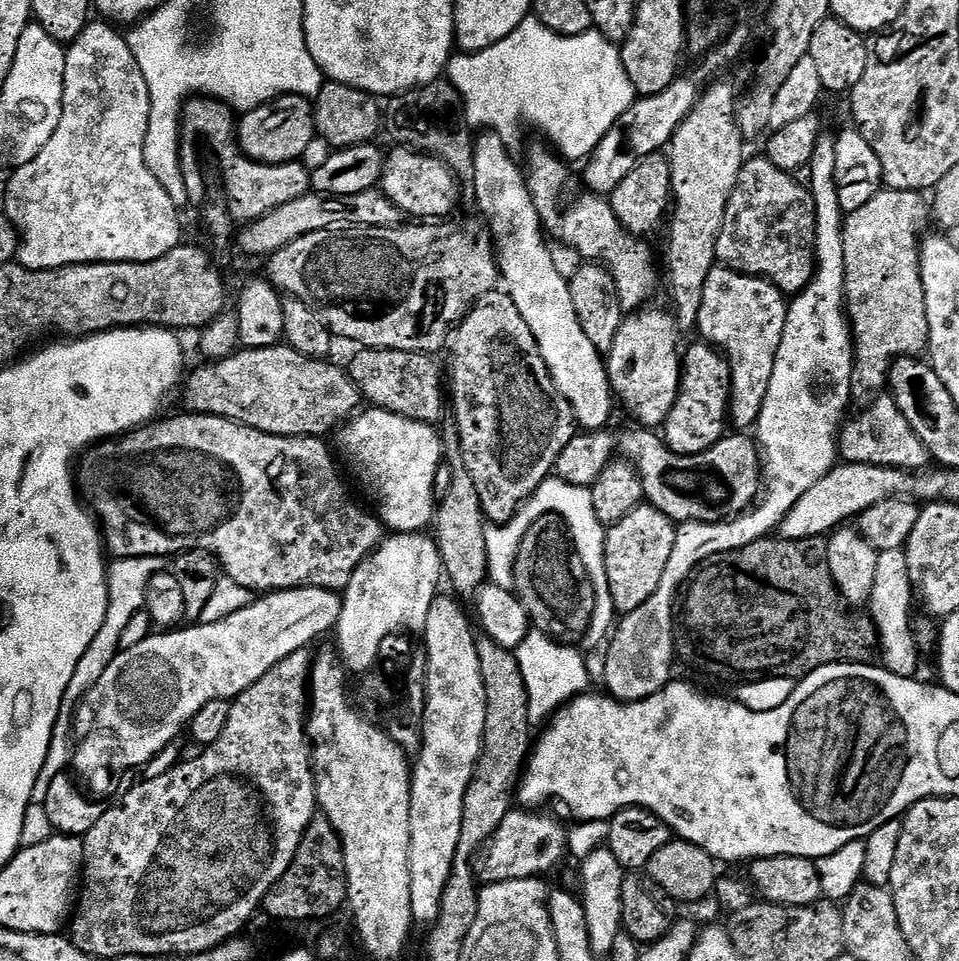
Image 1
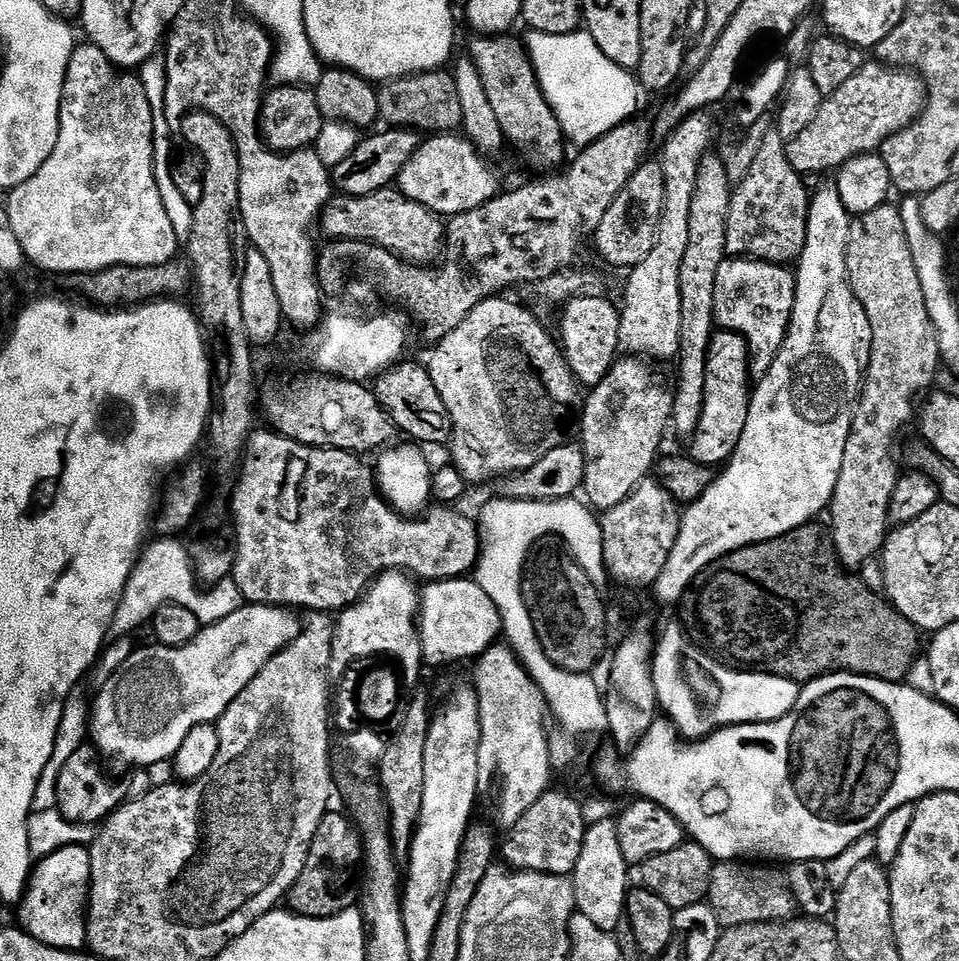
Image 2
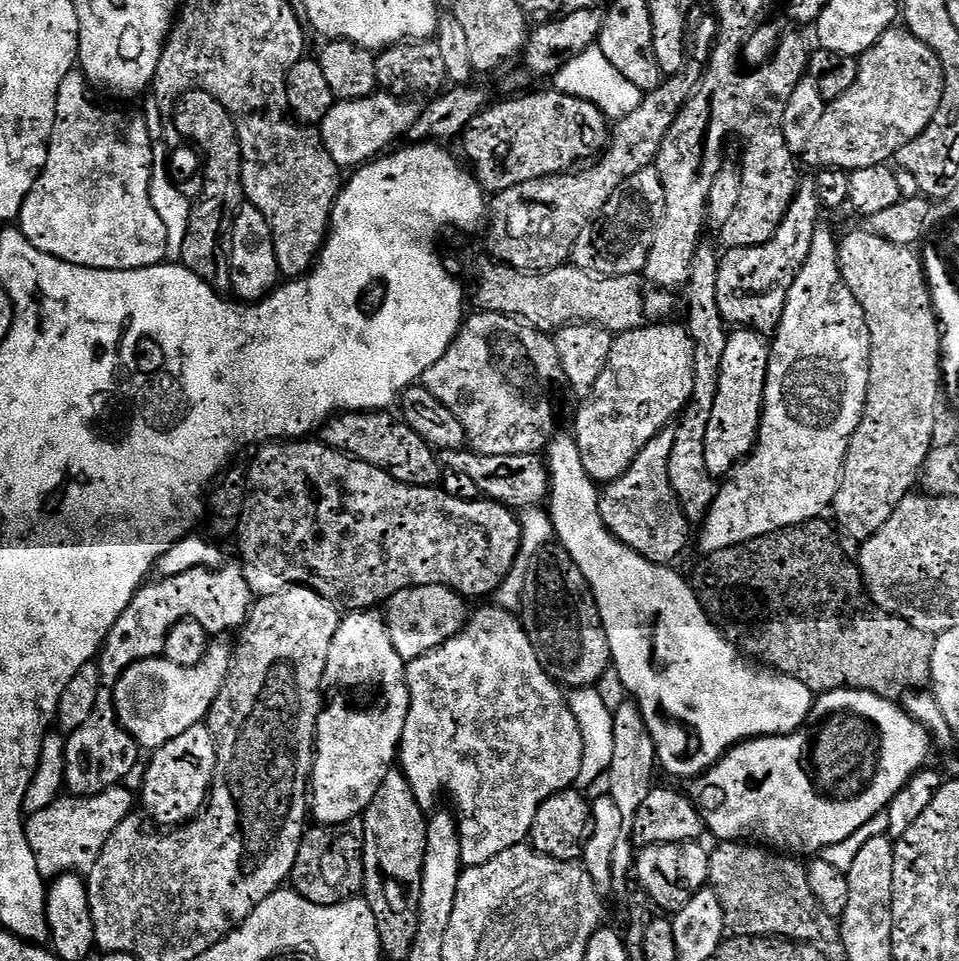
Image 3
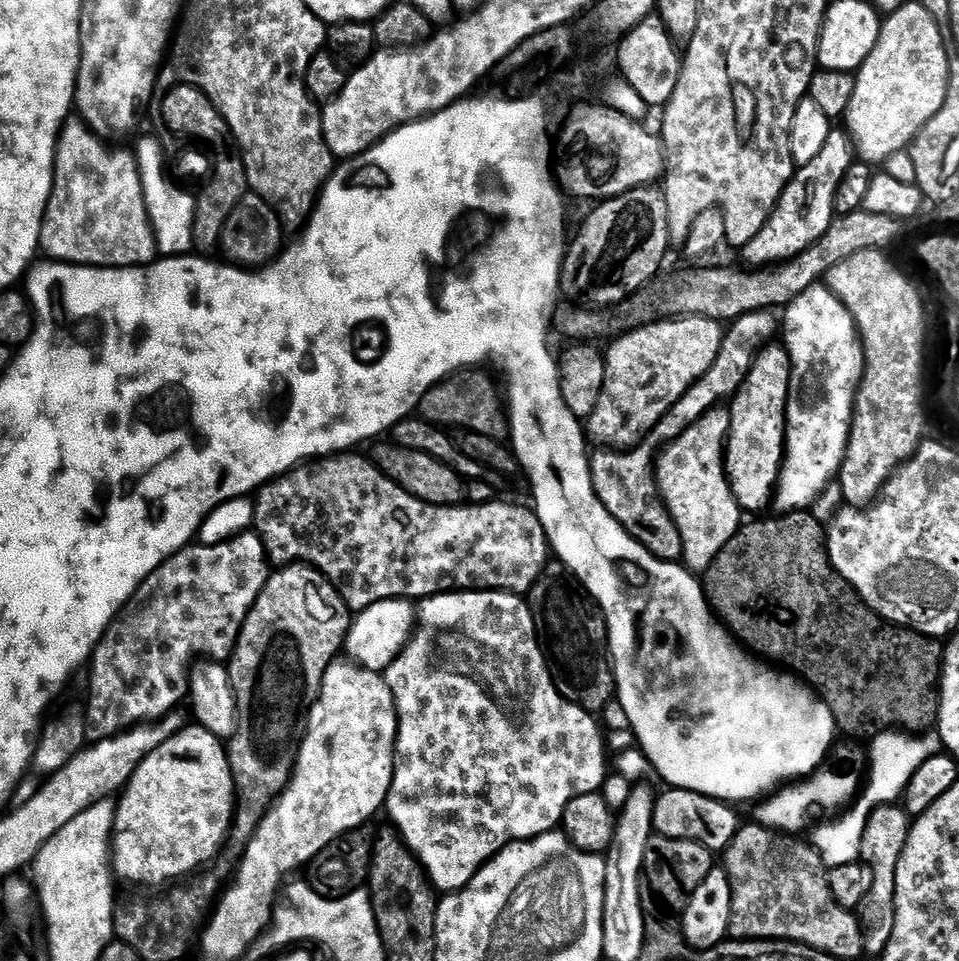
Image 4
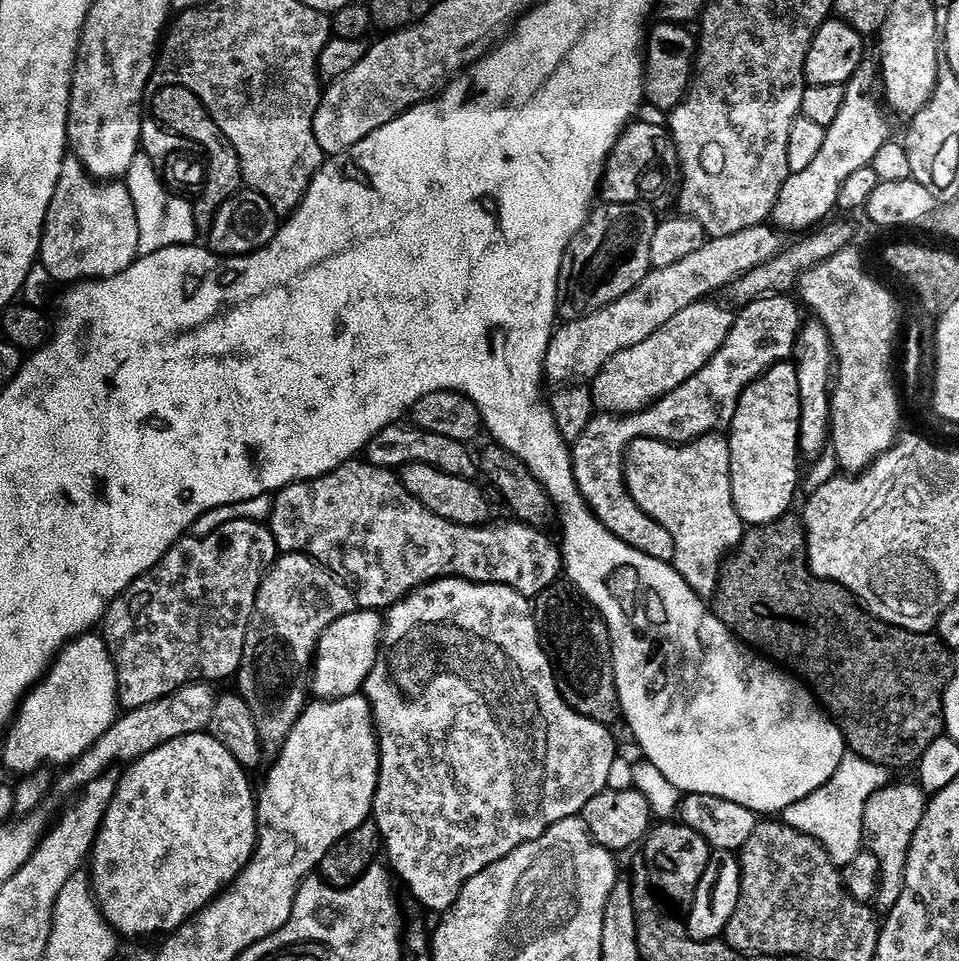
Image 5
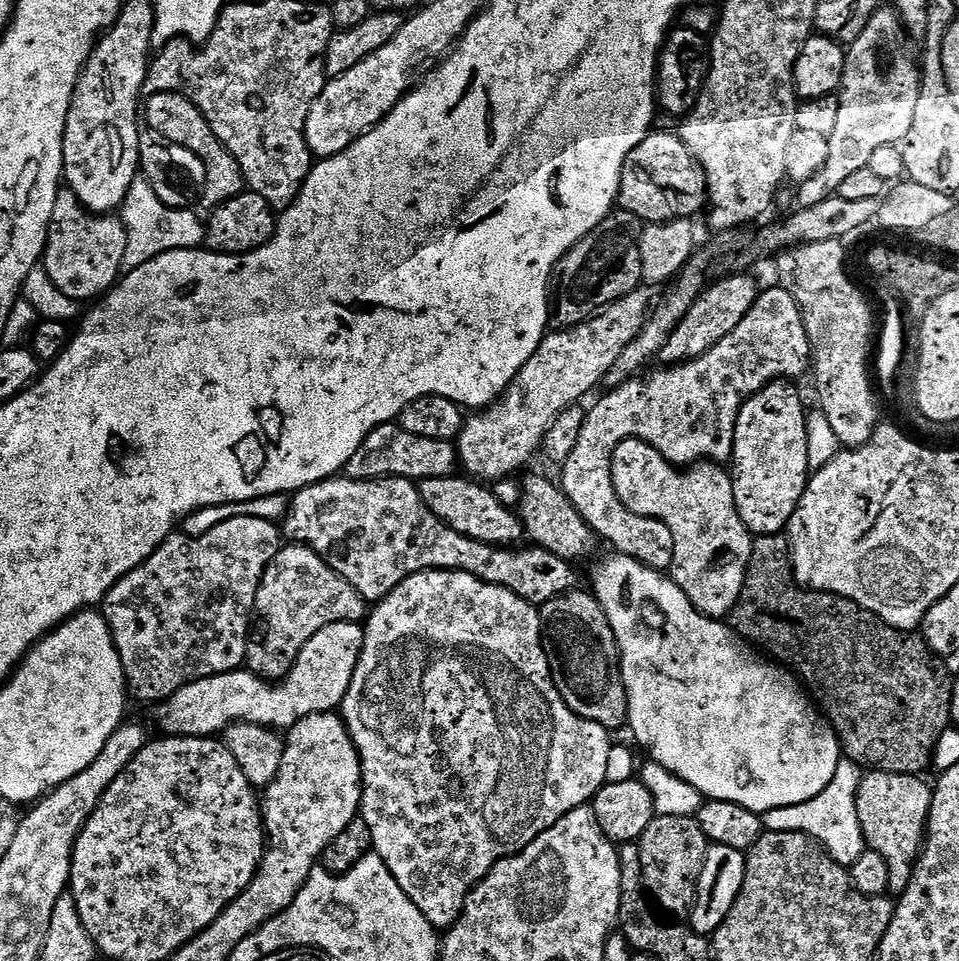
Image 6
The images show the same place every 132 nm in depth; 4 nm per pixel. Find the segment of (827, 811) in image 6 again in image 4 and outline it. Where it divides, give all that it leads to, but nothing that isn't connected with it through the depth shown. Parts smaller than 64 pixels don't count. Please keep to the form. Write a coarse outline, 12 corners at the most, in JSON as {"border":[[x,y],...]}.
{"border":[[885,729],[873,735],[868,775],[842,818],[813,831],[829,868],[859,859],[874,809],[895,803],[939,735]]}

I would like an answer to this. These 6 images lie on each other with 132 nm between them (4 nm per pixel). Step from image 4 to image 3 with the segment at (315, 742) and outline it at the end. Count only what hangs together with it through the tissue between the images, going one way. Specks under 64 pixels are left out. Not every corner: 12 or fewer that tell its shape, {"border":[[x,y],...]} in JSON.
{"border":[[376,610],[348,612],[325,681],[381,704],[321,711],[317,825],[357,819],[398,760],[406,661]]}

